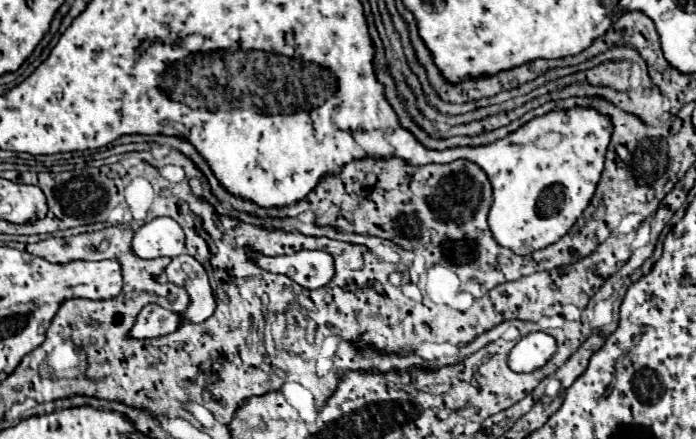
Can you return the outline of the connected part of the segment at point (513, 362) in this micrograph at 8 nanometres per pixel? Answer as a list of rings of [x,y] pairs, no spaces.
[[[532,332],[524,336],[510,352],[508,366],[514,372],[534,372],[544,366],[556,352],[556,340],[546,332]]]

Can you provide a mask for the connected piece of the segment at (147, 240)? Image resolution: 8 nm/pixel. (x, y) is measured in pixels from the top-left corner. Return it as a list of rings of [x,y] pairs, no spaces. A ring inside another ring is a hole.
[[[154,218],[136,230],[130,248],[138,258],[176,256],[184,250],[184,232],[172,218]]]

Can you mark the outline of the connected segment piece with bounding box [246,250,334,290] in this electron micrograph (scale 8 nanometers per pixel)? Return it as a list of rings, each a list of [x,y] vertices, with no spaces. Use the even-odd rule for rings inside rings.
[[[256,250],[246,252],[262,270],[288,274],[304,288],[322,288],[334,276],[334,262],[332,256],[326,252],[310,252],[302,250],[294,256],[262,256]]]

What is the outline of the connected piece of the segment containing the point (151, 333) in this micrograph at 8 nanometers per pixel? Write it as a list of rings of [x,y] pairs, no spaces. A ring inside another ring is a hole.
[[[146,304],[136,318],[129,334],[132,338],[158,338],[174,332],[180,326],[182,318],[170,310],[164,310],[157,304]]]

